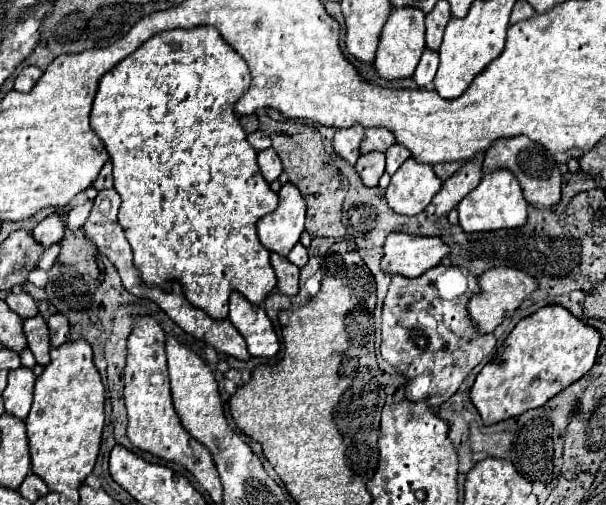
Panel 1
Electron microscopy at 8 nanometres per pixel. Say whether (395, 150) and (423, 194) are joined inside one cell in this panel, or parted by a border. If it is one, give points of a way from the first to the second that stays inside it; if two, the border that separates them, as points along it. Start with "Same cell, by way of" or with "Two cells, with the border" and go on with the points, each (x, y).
Two cells, with the border (390, 176), (393, 176), (401, 168), (401, 165), (403, 165), (403, 163), (407, 159), (409, 159), (409, 157), (412, 156)

